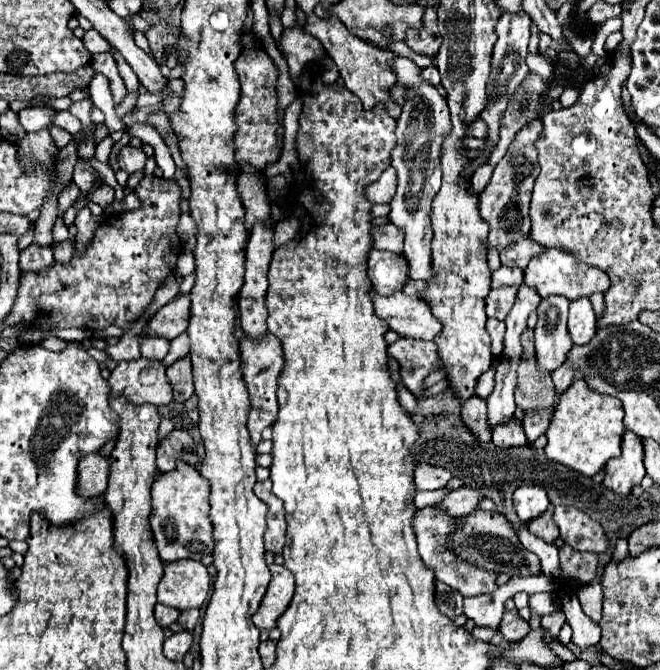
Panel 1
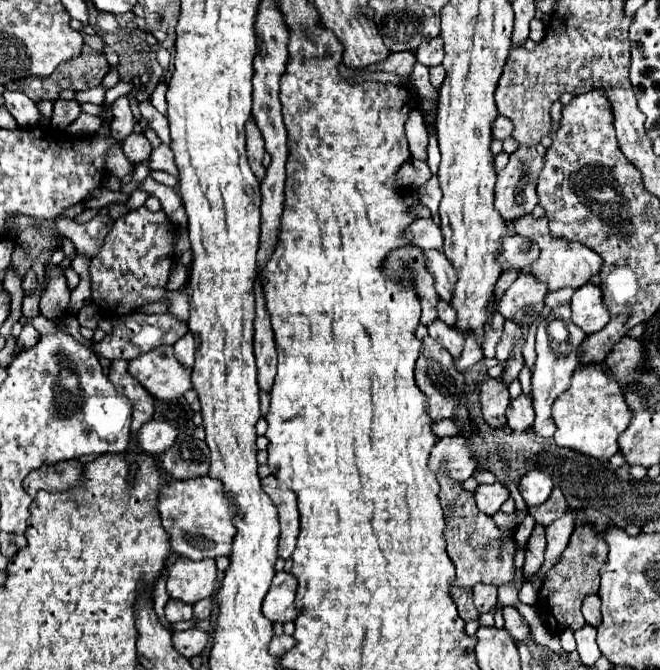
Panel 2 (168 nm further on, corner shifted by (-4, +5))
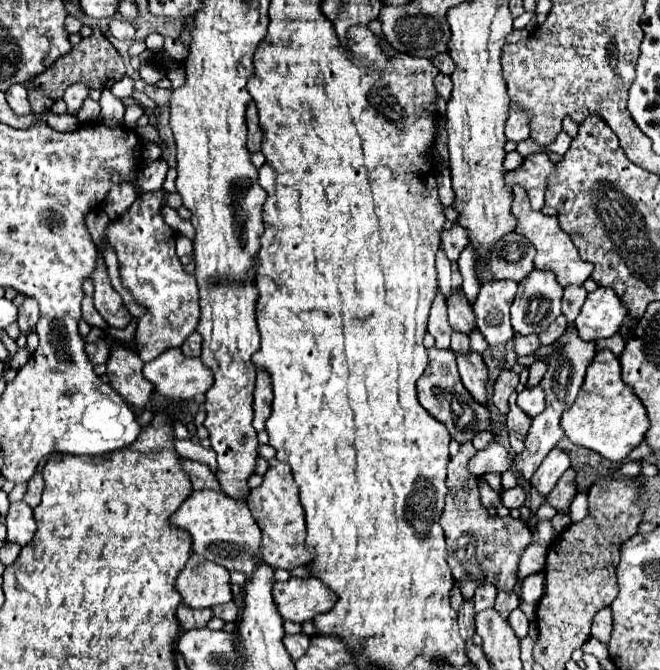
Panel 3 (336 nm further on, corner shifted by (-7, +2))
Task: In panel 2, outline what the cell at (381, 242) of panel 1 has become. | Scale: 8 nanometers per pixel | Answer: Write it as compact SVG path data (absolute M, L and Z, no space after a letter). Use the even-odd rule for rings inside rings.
M417 219L415 223L409 225L407 233L413 237L413 243L423 251L429 249L443 251L443 235L439 227L433 223L433 219Z

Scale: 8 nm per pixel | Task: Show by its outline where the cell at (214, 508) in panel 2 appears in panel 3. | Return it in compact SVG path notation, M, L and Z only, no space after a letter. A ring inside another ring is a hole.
M194 490L170 516L170 524L190 532L194 554L200 554L226 570L244 572L246 576L254 572L254 554L260 556L262 534L246 502L228 498L224 492L216 490Z

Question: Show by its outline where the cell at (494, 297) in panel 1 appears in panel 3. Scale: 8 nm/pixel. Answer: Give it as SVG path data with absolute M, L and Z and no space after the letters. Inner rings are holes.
M532 270L522 282L518 282L518 292L512 302L512 328L520 334L540 334L560 316L562 286L558 286L554 274L548 270Z

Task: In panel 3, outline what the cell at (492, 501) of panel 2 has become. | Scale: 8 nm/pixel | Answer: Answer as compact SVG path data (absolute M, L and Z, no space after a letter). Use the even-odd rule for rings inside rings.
M516 486L516 488L510 488L510 490L504 490L502 492L500 504L506 506L506 508L518 508L524 500L526 500L526 492Z

